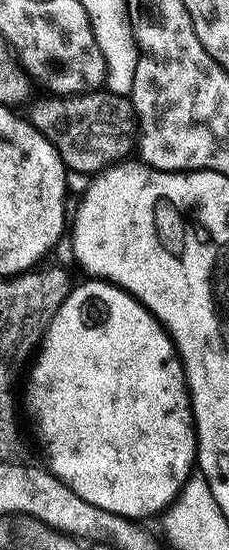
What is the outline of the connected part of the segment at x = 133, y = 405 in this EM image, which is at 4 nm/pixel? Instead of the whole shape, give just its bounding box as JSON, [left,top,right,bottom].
[25,278,198,522]

